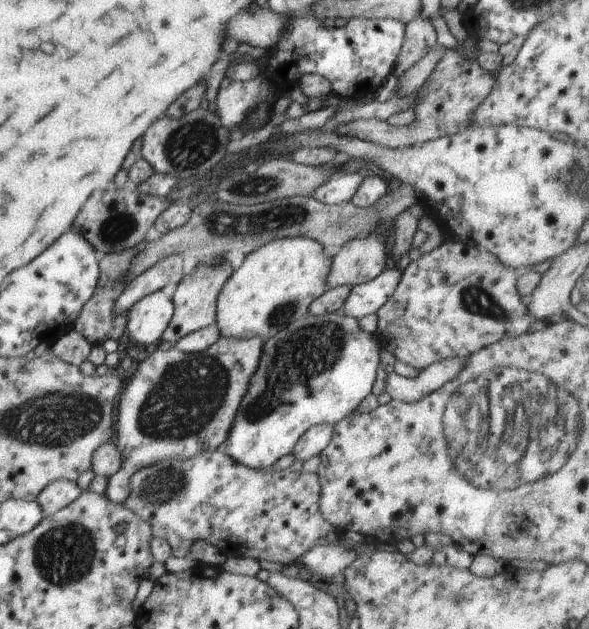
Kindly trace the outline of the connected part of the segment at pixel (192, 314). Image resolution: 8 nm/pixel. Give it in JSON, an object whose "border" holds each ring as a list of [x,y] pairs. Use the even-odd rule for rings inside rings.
{"border":[[[217,255],[213,261],[197,263],[191,272],[184,275],[172,298],[174,305],[173,318],[161,337],[165,345],[174,345],[189,333],[216,324],[217,301],[223,285],[228,281],[233,271],[231,263],[224,258],[224,255]]]}

